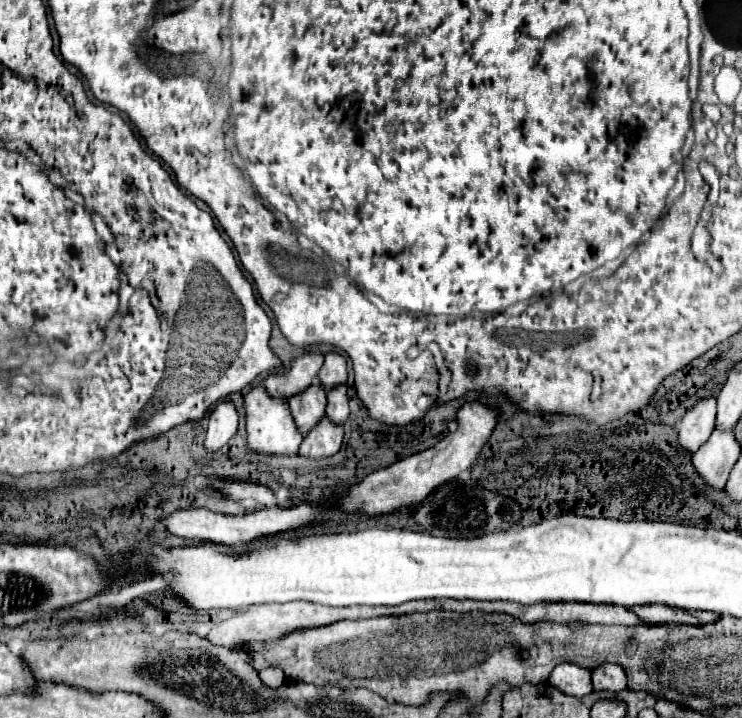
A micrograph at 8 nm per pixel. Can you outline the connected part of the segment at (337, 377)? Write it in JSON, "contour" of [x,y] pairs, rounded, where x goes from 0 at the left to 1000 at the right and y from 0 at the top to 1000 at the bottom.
{"contour":[[[442,490],[437,496],[437,510],[429,518],[429,532],[445,543],[453,535],[466,532],[469,515],[466,515],[466,499],[458,496],[456,490]]]}

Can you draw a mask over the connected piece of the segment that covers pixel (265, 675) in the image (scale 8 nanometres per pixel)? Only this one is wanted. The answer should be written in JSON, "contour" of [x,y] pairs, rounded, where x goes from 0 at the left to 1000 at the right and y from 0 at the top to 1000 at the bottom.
{"contour":[[[356,930],[350,947],[353,947],[353,953],[358,953],[361,958],[377,958],[377,955],[385,950],[383,936],[375,933],[375,930]]]}

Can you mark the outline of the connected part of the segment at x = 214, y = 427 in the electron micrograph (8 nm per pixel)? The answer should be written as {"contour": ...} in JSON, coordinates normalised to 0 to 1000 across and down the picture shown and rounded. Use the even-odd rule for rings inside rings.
{"contour":[[[296,560],[286,574],[283,574],[283,591],[280,591],[280,604],[278,604],[278,627],[280,630],[294,630],[299,627],[307,613],[318,604],[321,596],[321,574],[313,560]]]}

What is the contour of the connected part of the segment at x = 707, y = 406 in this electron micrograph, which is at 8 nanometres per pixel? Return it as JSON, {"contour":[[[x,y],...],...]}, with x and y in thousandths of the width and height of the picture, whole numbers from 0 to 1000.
{"contour":[[[965,554],[941,557],[914,588],[916,621],[927,630],[938,630],[943,618],[960,604],[965,585]]]}

